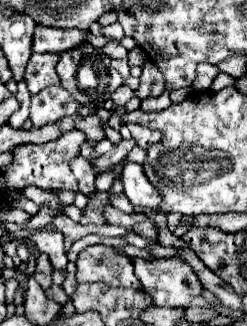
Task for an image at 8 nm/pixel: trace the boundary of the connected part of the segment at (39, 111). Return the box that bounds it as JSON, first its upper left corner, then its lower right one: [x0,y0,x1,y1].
[30,86,78,128]

